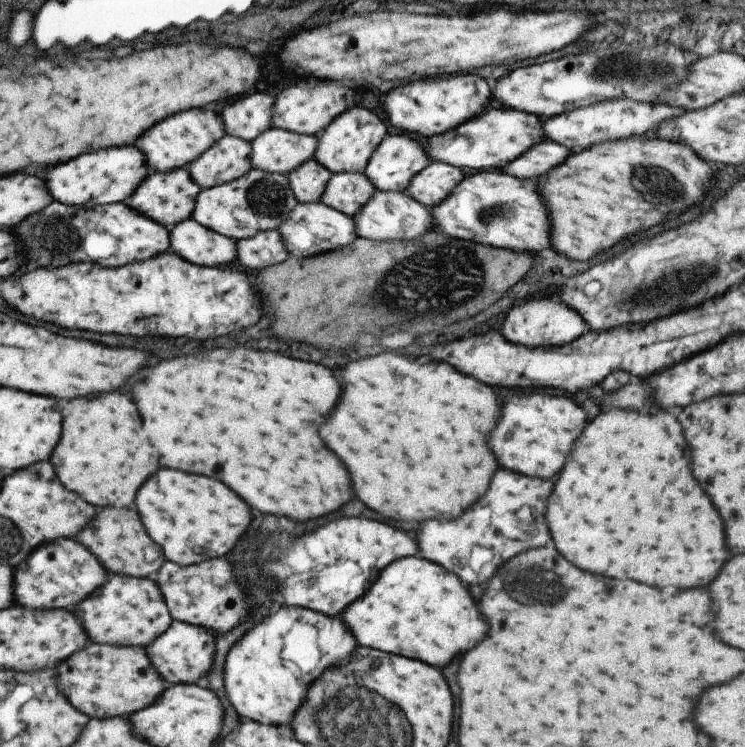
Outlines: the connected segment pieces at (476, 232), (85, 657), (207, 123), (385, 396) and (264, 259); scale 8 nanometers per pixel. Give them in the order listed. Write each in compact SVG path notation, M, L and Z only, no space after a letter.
M498 170L467 173L466 178L438 206L429 209L429 212L433 216L433 230L442 231L457 239L535 255L551 247L551 218L536 179L518 178Z
M89 640L86 647L75 652L56 667L56 686L58 686L58 692L66 696L66 700L80 712L91 718L106 719L127 717L150 706L158 696L162 696L167 684L153 668L144 647L101 645Z
M188 110L152 126L138 138L136 146L143 152L150 172L165 173L186 168L226 134L224 121L218 114L210 110Z
M386 352L386 354L380 354L380 356L374 356L372 358L366 358L366 360L358 360L356 362L350 362L344 370L342 370L342 398L334 410L334 414L320 426L320 432L322 432L322 440L326 442L326 446L342 458L342 462L346 464L350 476L352 476L352 482L354 482L354 492L356 496L372 510L380 512L384 518L388 520L400 520L400 522L422 522L422 520L432 520L432 518L438 518L438 520L454 520L454 518L460 518L464 516L466 510L470 510L470 506L484 496L484 492L488 490L488 484L498 468L498 462L494 458L494 454L490 452L486 440L488 440L488 434L492 432L494 424L498 424L498 410L500 410L500 402L494 394L494 390L470 376L464 376L460 372L456 372L450 364L444 364L444 362L426 362L426 364L418 364L414 360L408 360L400 354L394 354L394 352Z
M276 229L262 231L249 239L237 241L237 259L250 270L260 270L283 263L290 257L281 234Z

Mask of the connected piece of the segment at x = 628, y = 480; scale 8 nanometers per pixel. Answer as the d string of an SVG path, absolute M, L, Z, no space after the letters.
M612 408L608 412L602 412L600 416L596 416L590 426L586 426L586 430L582 432L582 436L576 440L574 444L574 452L572 456L566 460L564 466L564 474L555 484L556 492L550 498L550 506L546 512L546 520L548 520L549 531L552 532L552 538L556 542L558 552L568 558L574 566L592 572L592 574L602 574L602 576L610 576L610 578L632 578L638 582L646 582L650 586L678 586L678 588L702 588L708 586L716 576L718 570L722 569L722 562L728 560L728 548L726 548L726 536L722 540L722 518L718 516L718 510L714 508L712 500L706 496L706 492L702 490L702 486L694 480L692 472L690 472L690 452L688 452L688 444L684 440L682 434L682 426L676 420L676 416L672 416L670 412L656 412L656 414L640 414L640 412L632 412L632 410L618 410Z

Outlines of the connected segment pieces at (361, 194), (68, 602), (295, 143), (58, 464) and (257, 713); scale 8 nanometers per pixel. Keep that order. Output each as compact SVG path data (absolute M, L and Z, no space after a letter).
M362 172L338 173L327 181L320 201L354 217L376 191L377 188Z
M76 538L56 539L33 550L14 568L16 604L29 609L71 611L107 581L107 574L97 556Z
M272 127L251 142L254 169L288 175L315 158L318 136Z
M96 394L78 400L60 400L58 412L64 418L64 432L50 458L66 490L76 492L82 500L98 508L128 508L136 490L158 472L162 456L150 444L150 432L142 428L142 416L130 396Z
M286 605L246 632L230 650L223 676L226 697L242 719L289 725L318 674L348 662L358 645L340 617Z

